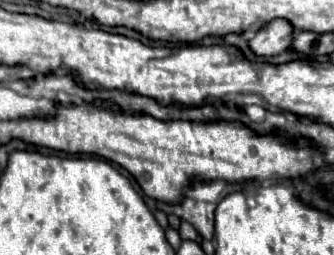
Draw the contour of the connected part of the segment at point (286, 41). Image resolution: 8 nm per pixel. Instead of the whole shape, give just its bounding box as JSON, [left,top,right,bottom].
[250,20,294,56]

